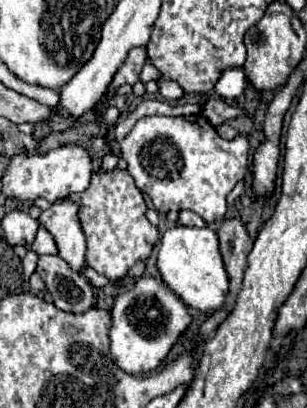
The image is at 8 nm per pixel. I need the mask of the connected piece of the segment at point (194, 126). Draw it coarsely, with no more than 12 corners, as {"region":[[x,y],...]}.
{"region":[[143,117],[121,159],[157,211],[223,221],[247,139]]}

